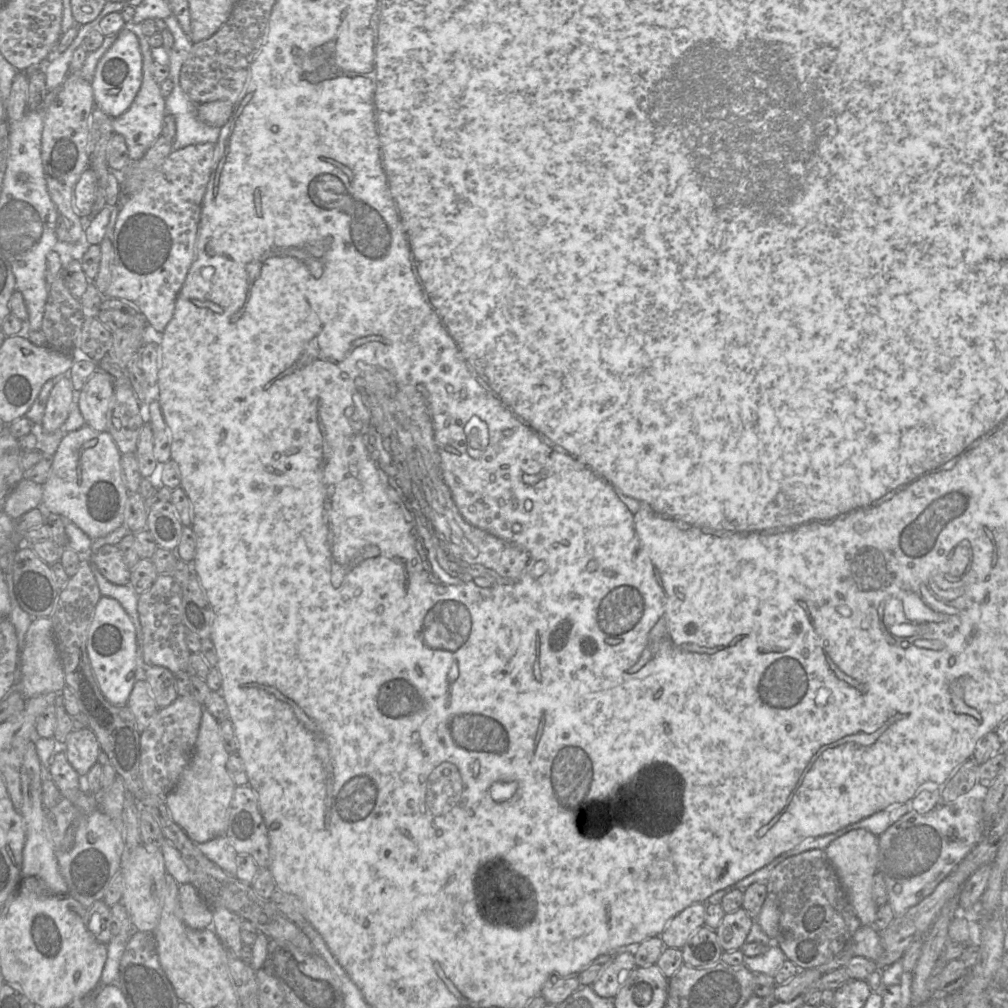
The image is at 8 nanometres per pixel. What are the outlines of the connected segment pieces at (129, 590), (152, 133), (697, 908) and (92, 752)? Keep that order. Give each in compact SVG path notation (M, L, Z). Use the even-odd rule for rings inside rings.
M89 562L91 570L97 581L101 596L107 596L116 599L125 609L131 618L135 630L137 641L137 668L135 678L144 679L145 664L143 660L143 631L138 615L138 594L133 587L128 585L116 585L109 582L98 570L94 562Z
M125 23L126 29L134 29L142 54L143 78L141 87L130 108L121 116L113 119L113 130L116 134L121 134L126 141L131 161L141 159L148 149L162 135L163 120L166 115L166 99L160 93L160 86L155 82L152 76L152 64L154 62L151 56L151 47L146 37L140 30L139 24Z
M694 903L674 916L661 932L666 947L683 948L700 927L705 925L706 903Z
M89 728L72 731L66 740L66 756L80 777L85 777L98 761L101 748L94 732Z

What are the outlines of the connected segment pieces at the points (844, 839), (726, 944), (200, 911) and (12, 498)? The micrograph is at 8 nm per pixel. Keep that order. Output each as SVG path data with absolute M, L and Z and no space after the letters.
M852 829L837 837L825 849L825 854L834 866L847 897L862 925L873 926L878 906L873 901L872 888L877 873L879 837L866 829Z
M743 907L726 913L715 930L722 949L724 951L741 950L753 924L754 919Z
M191 883L179 885L179 905L184 923L191 929L203 930L212 926L211 909Z
M23 478L7 496L3 512L16 520L28 511L41 506L43 485Z

